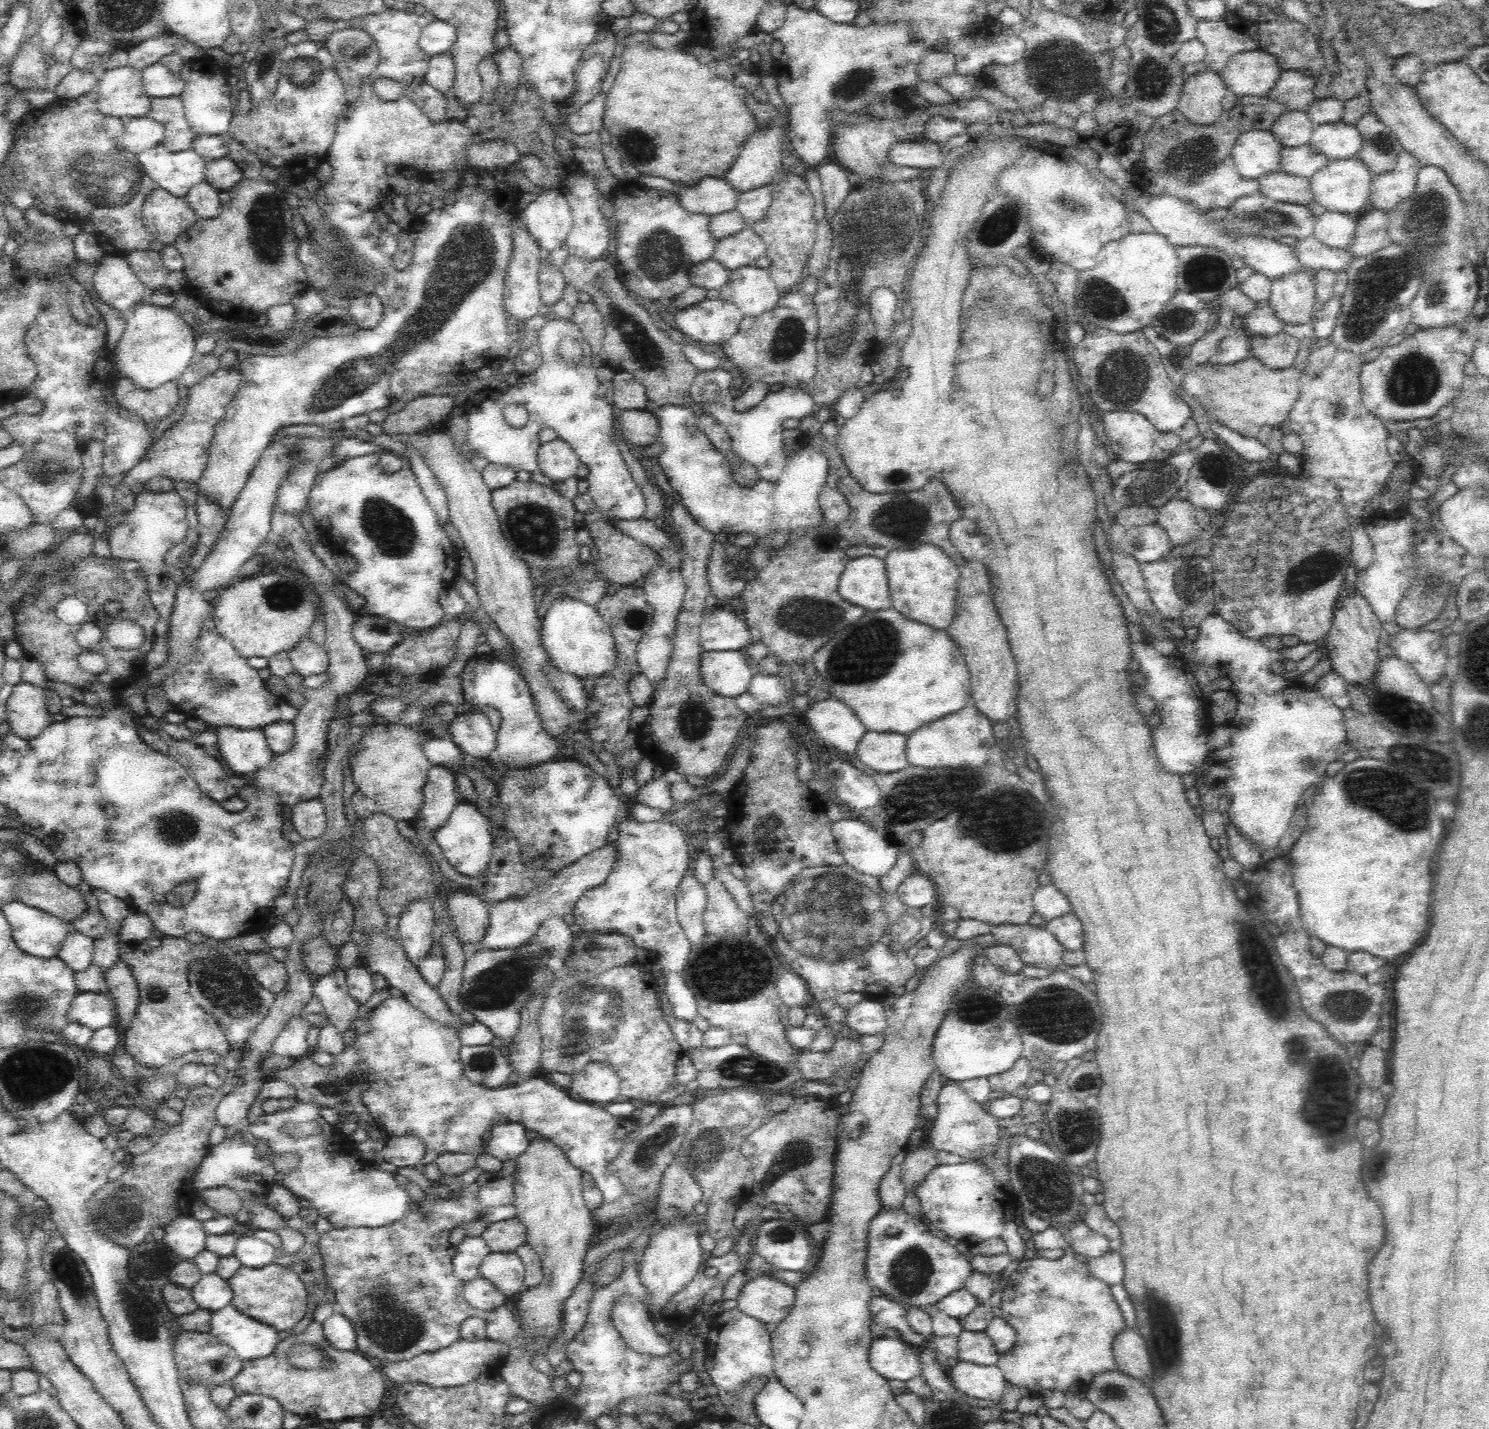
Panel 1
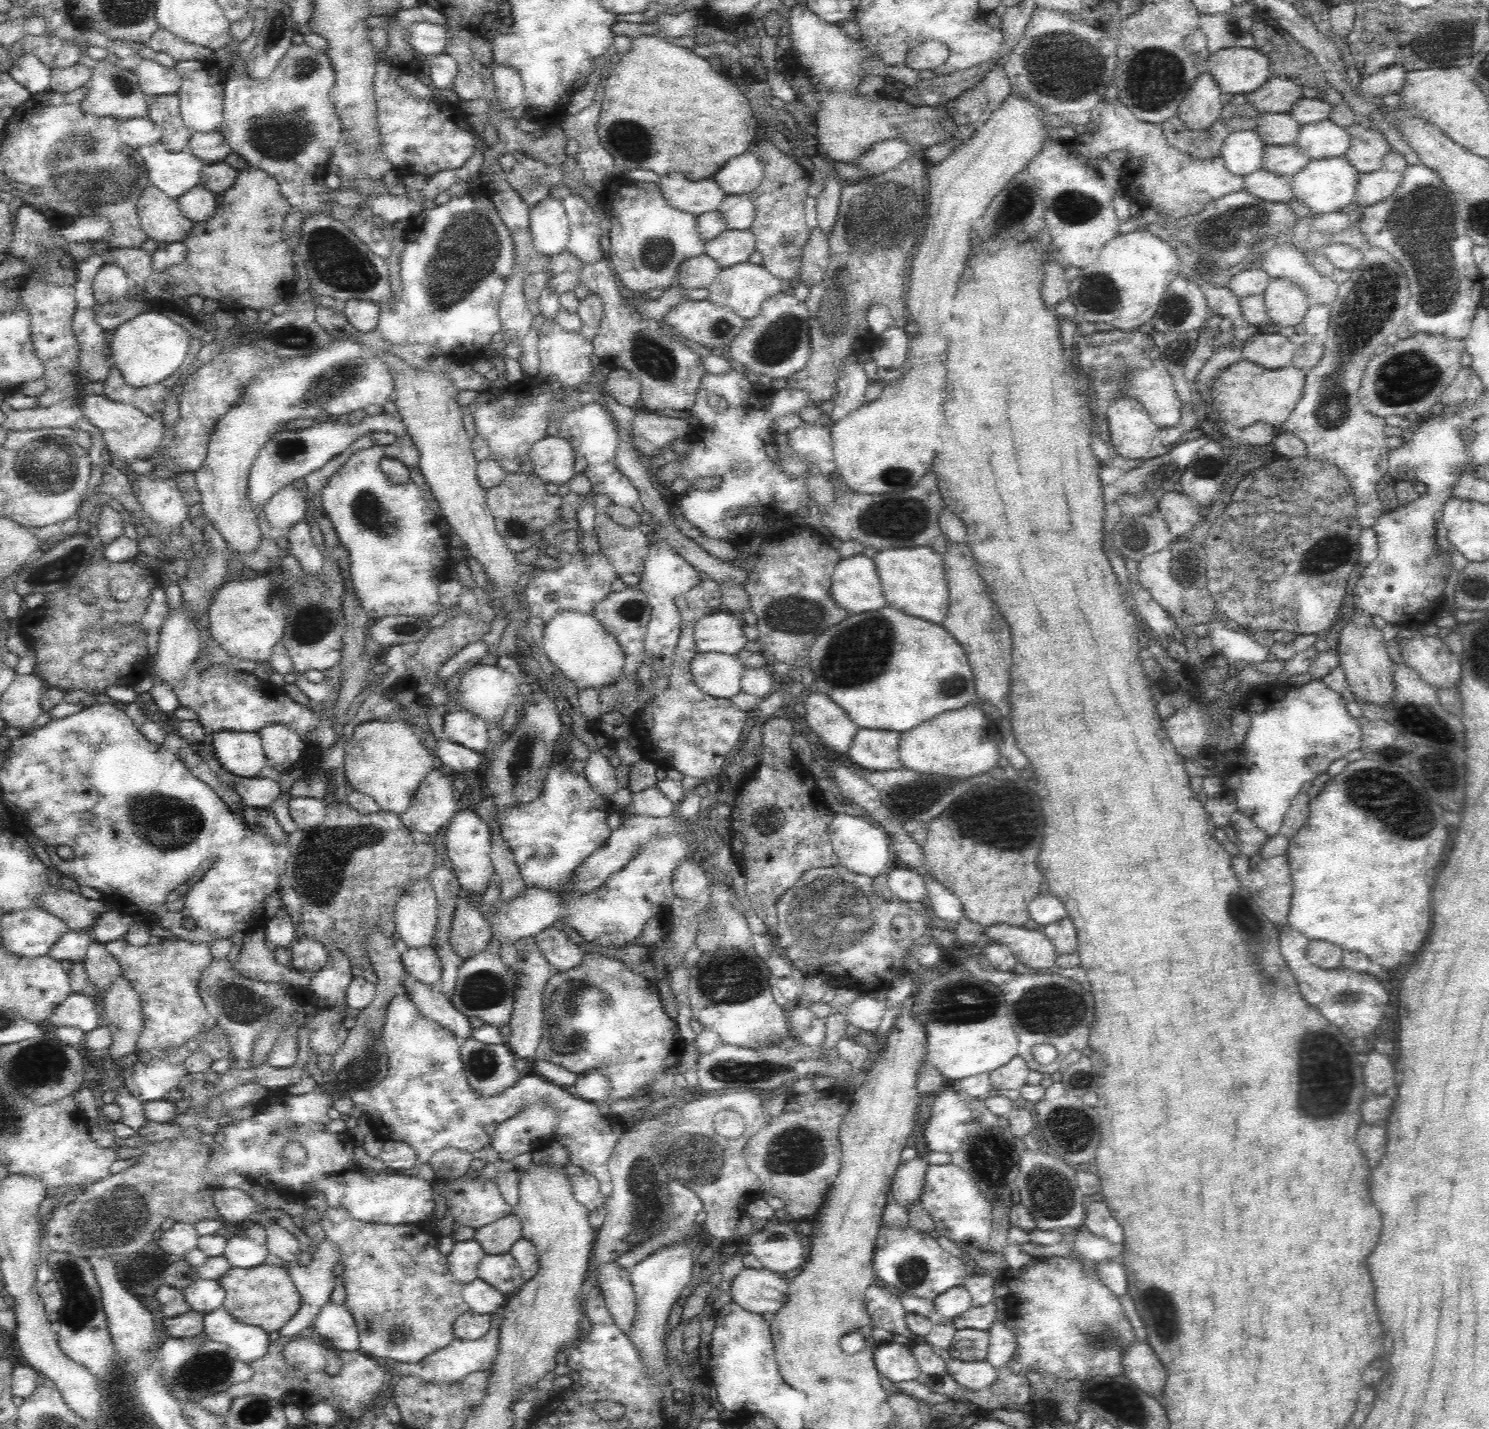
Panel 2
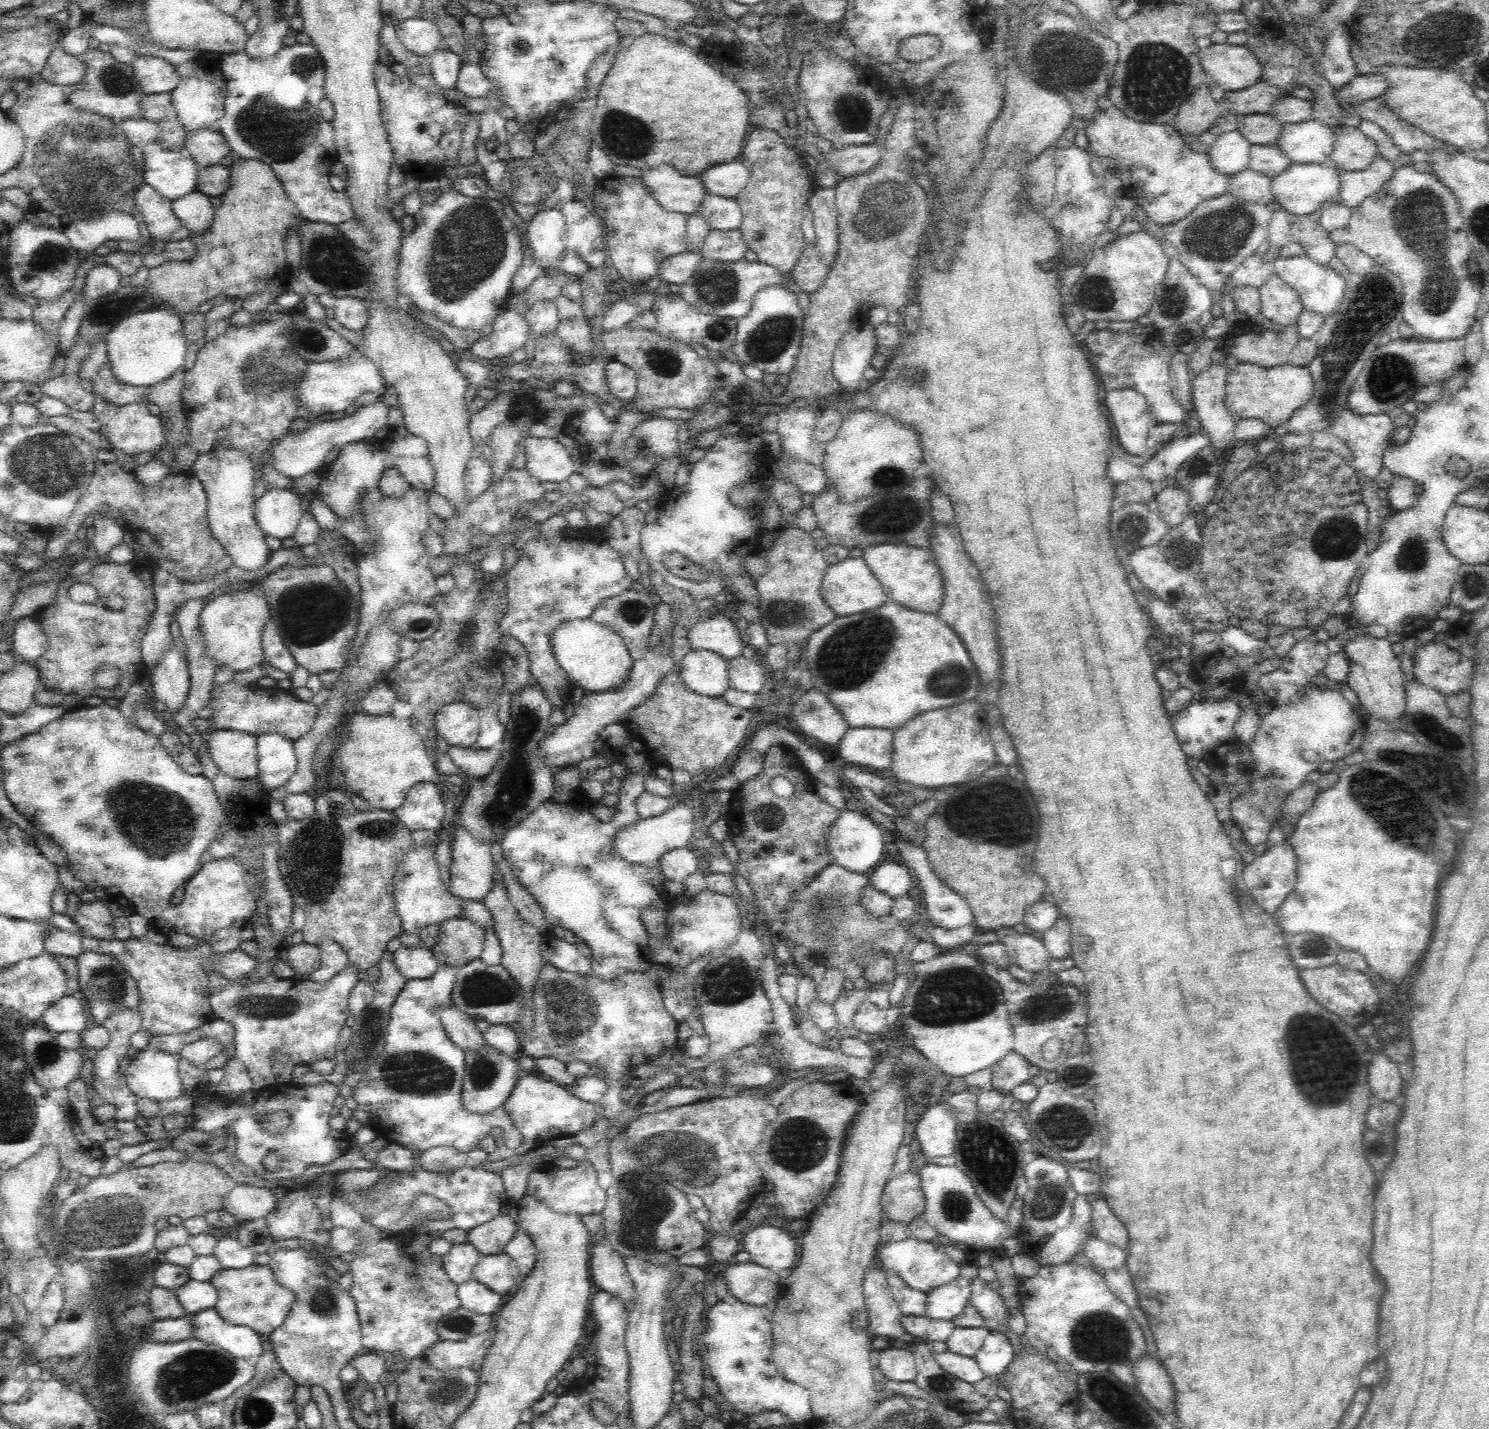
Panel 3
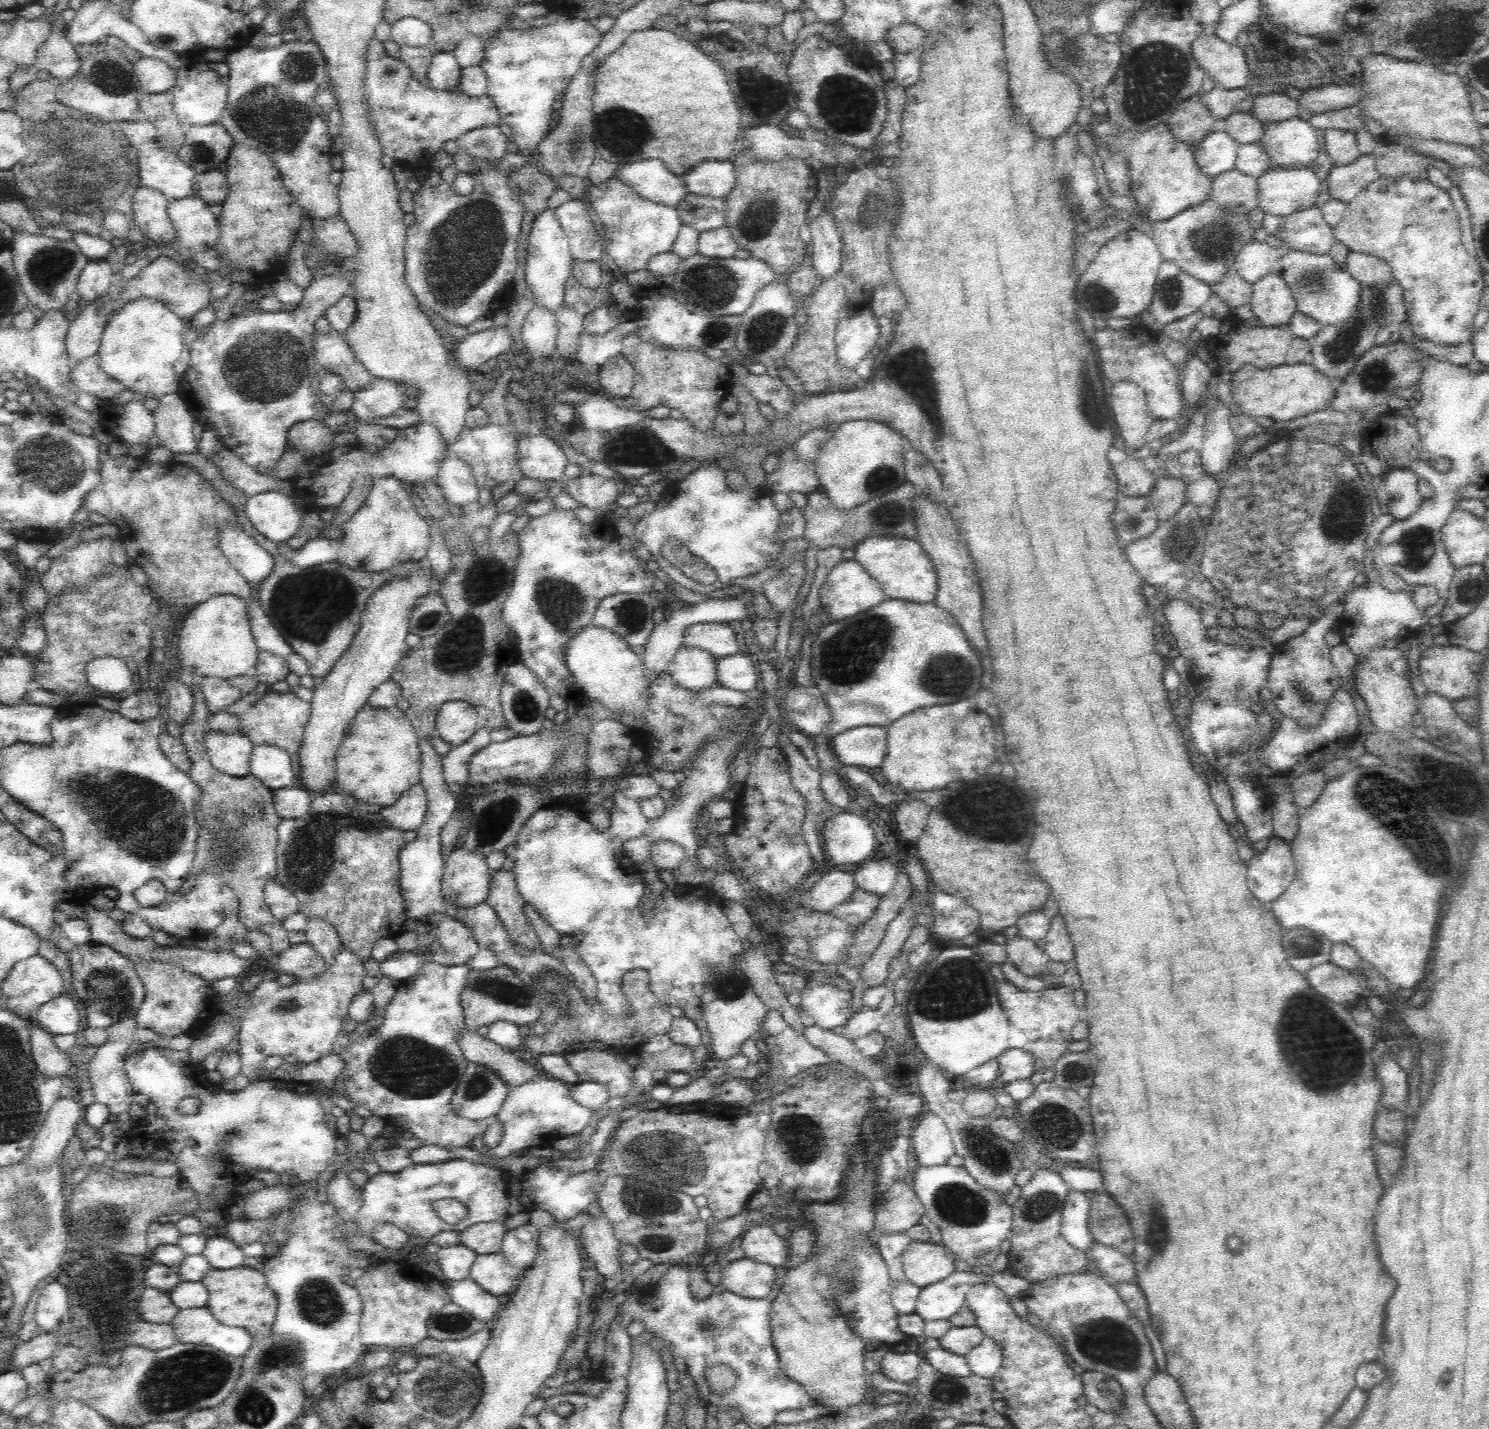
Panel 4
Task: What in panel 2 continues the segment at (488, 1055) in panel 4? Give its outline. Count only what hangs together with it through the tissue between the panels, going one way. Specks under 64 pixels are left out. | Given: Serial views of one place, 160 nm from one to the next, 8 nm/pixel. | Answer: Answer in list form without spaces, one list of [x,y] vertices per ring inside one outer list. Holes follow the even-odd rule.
[[[406,976],[406,979],[403,992],[412,999],[422,1016],[452,1032],[459,1041],[473,1037],[474,1030],[470,1026],[469,1017],[458,1011],[451,1000],[444,997],[438,986],[428,986],[412,979],[412,976]]]

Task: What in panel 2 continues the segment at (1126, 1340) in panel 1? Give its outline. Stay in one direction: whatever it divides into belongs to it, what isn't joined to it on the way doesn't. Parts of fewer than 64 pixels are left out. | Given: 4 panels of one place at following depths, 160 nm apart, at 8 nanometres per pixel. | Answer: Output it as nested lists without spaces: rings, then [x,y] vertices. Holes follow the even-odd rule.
[[[1146,1340],[1133,1342],[1122,1357],[1123,1374],[1146,1394],[1161,1400],[1166,1367]]]

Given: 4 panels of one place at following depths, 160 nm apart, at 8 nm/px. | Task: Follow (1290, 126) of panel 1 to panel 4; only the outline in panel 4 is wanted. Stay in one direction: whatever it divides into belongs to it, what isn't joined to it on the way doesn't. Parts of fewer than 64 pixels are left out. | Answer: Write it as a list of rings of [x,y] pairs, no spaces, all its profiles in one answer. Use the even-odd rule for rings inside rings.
[[[1232,112],[1224,121],[1224,132],[1238,145],[1253,144],[1263,138],[1265,123],[1250,113]]]

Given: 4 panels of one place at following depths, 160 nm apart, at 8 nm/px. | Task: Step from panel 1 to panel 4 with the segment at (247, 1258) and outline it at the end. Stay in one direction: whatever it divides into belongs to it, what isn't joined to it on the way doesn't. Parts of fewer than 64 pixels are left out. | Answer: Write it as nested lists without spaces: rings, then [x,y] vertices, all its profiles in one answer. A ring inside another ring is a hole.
[[[224,1234],[207,1237],[202,1255],[208,1259],[212,1268],[222,1270],[238,1268],[243,1265],[245,1259],[241,1248]]]

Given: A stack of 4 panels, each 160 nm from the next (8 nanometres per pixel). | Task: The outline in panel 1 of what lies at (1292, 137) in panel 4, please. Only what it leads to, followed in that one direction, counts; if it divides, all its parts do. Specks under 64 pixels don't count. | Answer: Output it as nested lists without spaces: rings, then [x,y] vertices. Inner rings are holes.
[[[1341,120],[1334,124],[1319,124],[1312,130],[1310,143],[1316,153],[1324,154],[1329,160],[1345,160],[1356,158],[1360,153],[1363,141],[1360,131],[1353,124],[1346,124]]]

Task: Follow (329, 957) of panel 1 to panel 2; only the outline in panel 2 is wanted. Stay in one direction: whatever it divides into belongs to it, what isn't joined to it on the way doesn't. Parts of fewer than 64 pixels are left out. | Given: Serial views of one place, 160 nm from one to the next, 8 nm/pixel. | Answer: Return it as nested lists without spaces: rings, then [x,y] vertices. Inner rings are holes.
[[[297,938],[290,945],[292,961],[290,966],[296,971],[308,971],[312,974],[326,965],[329,950],[320,942],[311,938]]]

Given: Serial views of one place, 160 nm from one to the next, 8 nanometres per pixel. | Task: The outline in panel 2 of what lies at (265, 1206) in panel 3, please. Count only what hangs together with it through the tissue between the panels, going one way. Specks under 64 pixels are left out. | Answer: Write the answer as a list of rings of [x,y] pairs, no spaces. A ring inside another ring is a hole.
[[[220,1188],[213,1194],[214,1206],[224,1221],[242,1222],[262,1213],[266,1208],[240,1188]]]

